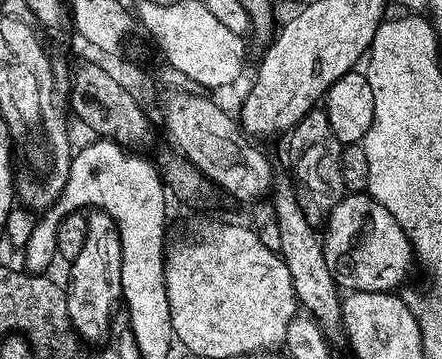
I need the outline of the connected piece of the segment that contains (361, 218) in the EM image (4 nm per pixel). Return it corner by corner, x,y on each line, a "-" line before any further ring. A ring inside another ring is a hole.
350,192
346,197
339,199
334,207
329,209
326,220
326,232
321,233
322,249
324,258
328,262
330,272
335,281
343,289
358,291
391,292
395,291
397,284
406,280
410,272
410,250
412,252
412,241
396,222
394,215
387,210
383,204
376,202
374,197
361,192

